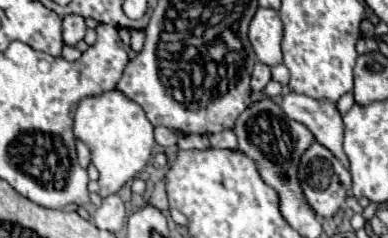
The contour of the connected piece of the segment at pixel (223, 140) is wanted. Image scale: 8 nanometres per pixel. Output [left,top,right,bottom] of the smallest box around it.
[209,129,237,149]

